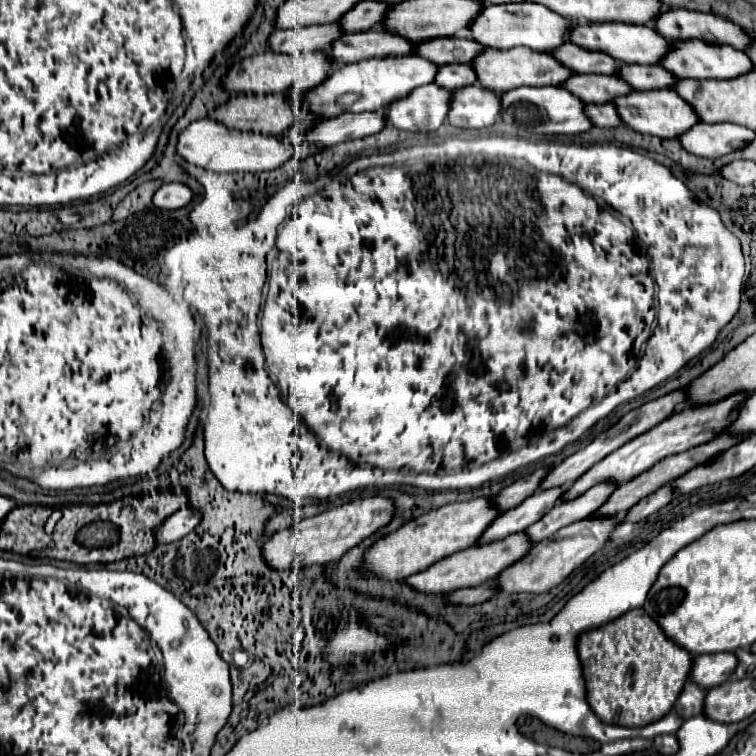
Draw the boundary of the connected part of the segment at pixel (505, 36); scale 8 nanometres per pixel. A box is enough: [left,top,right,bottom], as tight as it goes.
[470,3,572,51]

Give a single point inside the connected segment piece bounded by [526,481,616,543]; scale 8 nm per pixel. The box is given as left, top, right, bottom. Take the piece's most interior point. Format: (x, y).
(567, 512)

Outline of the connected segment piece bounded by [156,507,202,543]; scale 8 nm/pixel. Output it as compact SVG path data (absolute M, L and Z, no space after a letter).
M188 507L188 509L180 509L174 517L168 517L160 529L156 529L158 535L158 543L172 543L176 539L182 539L184 535L188 535L190 531L196 529L196 523L200 523L202 515L200 511Z

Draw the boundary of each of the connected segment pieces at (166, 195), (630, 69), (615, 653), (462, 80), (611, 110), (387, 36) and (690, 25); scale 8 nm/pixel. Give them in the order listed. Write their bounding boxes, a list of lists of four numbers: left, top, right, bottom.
[[154,183,194,209],[618,65,678,91],[578,609,692,727],[436,65,478,91],[588,103,624,129],[332,25,414,63],[656,9,752,51]]

